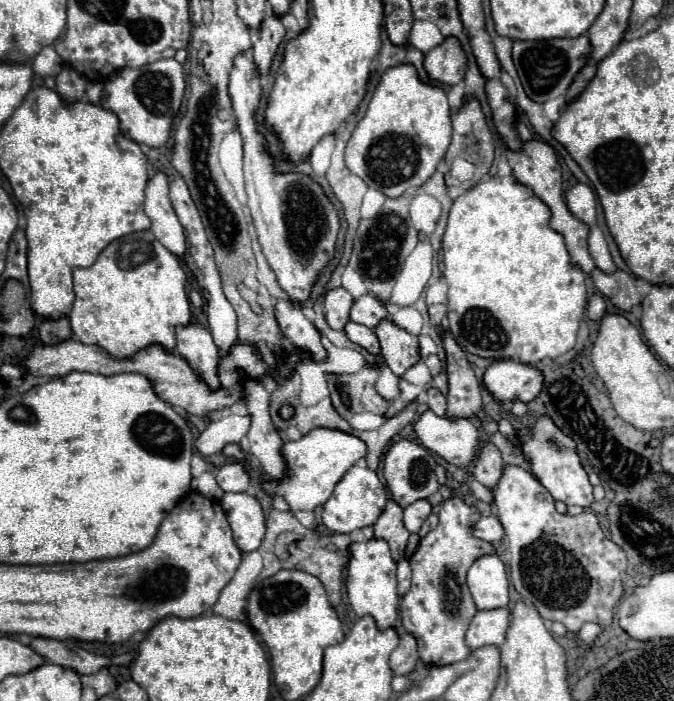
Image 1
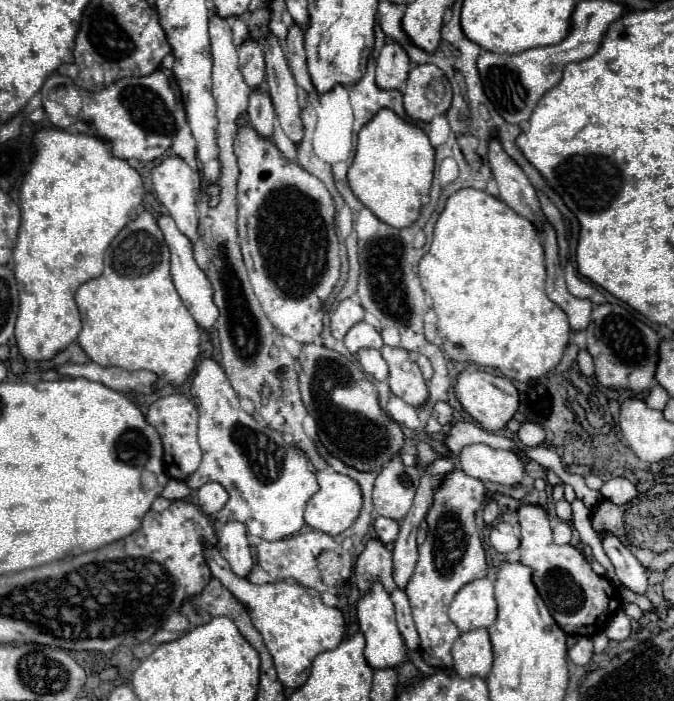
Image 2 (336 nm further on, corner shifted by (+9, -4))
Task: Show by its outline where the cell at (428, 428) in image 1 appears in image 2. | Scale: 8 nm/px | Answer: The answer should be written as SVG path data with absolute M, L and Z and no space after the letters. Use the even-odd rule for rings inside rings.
M471 444L471 446L465 446L459 454L459 468L467 474L467 476L473 476L473 478L481 478L483 482L489 480L489 482L497 482L497 484L513 484L517 486L523 478L523 462L519 460L517 454L513 452L507 452L507 450L495 450L487 444Z

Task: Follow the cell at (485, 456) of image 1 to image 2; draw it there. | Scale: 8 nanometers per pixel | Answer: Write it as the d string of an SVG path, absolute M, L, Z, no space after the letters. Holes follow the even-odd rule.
M489 500L489 502L485 504L485 508L483 508L483 520L485 520L485 524L495 522L497 516L499 516L499 506L497 506L495 500Z

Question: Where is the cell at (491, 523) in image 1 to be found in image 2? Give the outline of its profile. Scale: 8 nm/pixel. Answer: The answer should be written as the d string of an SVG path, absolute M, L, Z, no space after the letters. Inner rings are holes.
M499 522L491 528L489 534L489 544L499 552L499 554L507 554L511 550L519 548L519 538L515 534L515 528L507 522Z

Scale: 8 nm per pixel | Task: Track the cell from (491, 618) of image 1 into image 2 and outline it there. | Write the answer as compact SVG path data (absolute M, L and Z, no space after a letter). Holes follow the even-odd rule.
M487 628L461 634L453 644L453 668L461 678L485 678L493 666L493 646Z

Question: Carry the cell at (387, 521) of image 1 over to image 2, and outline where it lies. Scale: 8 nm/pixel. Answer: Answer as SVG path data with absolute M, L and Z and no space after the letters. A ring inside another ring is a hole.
M371 538L365 544L363 552L357 556L357 562L353 566L353 574L355 574L357 586L361 592L365 592L373 582L381 582L387 592L397 588L393 582L391 552L379 538Z

